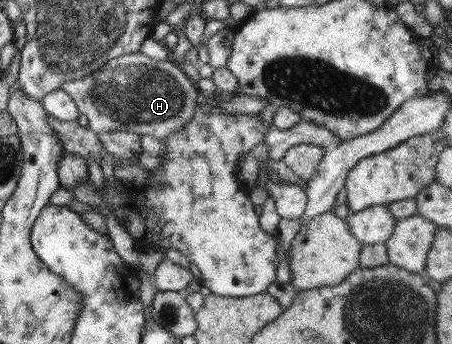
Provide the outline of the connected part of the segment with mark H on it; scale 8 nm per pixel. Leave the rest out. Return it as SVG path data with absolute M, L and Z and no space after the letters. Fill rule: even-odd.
M140 52L107 60L91 75L64 81L61 89L70 95L80 115L86 116L92 132L133 132L158 140L178 132L187 120L192 120L196 96L201 92L178 63L156 60Z

